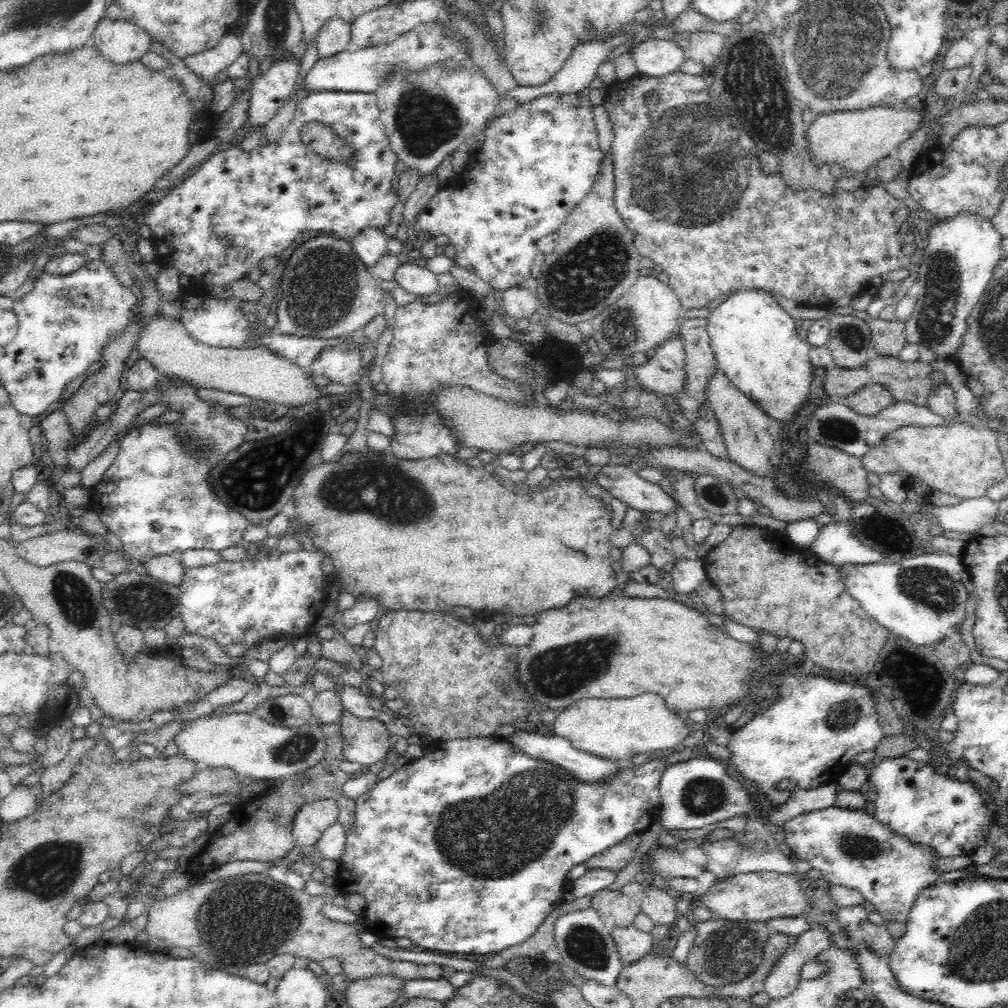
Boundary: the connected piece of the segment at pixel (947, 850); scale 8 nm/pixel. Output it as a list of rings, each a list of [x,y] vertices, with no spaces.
[[[903,756],[877,761],[871,768],[869,780],[874,783],[877,792],[874,812],[876,820],[892,832],[905,836],[912,844],[929,846],[940,857],[970,857],[979,846],[986,844],[988,826],[994,824],[994,819],[986,794],[974,787],[970,780],[960,781],[949,775],[938,774],[928,763]]]

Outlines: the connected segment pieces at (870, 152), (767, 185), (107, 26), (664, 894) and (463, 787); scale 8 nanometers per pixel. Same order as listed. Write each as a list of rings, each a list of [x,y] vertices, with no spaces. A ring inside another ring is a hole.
[[[900,105],[900,110],[876,106],[862,111],[824,113],[807,126],[809,152],[815,164],[836,163],[850,175],[862,176],[880,158],[891,156],[913,132],[923,124],[923,110],[911,110]]]
[[[680,70],[658,78],[639,73],[626,82],[618,81],[610,84],[602,102],[602,106],[608,111],[614,130],[614,141],[611,147],[615,179],[614,206],[626,227],[632,231],[633,244],[640,257],[652,259],[654,265],[660,266],[668,274],[668,285],[682,301],[682,312],[690,310],[690,308],[704,308],[721,294],[728,294],[731,290],[735,291],[740,288],[777,292],[780,296],[796,300],[800,306],[830,309],[833,307],[834,301],[842,296],[853,294],[863,297],[870,278],[910,267],[911,262],[902,235],[907,225],[911,223],[912,212],[902,200],[894,198],[890,192],[877,185],[862,187],[856,192],[836,189],[834,196],[825,196],[816,190],[795,192],[785,184],[779,173],[767,176],[760,168],[760,151],[756,144],[750,136],[746,135],[745,130],[736,124],[736,119],[724,103],[712,95],[712,90],[706,85],[706,78],[707,75],[684,74]],[[650,92],[655,92],[657,100],[659,100],[654,106],[646,101],[646,96]]]
[[[103,16],[95,26],[92,42],[105,59],[126,64],[142,58],[153,40],[137,24]]]
[[[649,888],[643,892],[644,897],[640,902],[641,912],[647,914],[655,925],[670,925],[679,915],[676,902],[679,896],[669,894],[664,888]]]
[[[471,737],[448,742],[433,742],[425,746],[425,755],[400,767],[389,777],[380,779],[376,784],[358,798],[355,798],[355,817],[351,827],[345,830],[346,844],[339,871],[336,874],[336,889],[347,896],[358,893],[366,901],[362,915],[364,927],[379,938],[410,938],[414,945],[425,950],[453,952],[458,954],[490,954],[510,948],[524,942],[536,932],[538,925],[552,912],[558,904],[564,902],[566,893],[567,872],[573,866],[583,864],[592,856],[608,850],[621,843],[629,834],[643,834],[650,828],[659,815],[661,798],[659,784],[666,768],[660,760],[650,760],[636,768],[620,769],[611,779],[599,783],[584,783],[566,769],[554,766],[553,763],[528,756],[525,752],[512,747],[508,740],[496,737]]]

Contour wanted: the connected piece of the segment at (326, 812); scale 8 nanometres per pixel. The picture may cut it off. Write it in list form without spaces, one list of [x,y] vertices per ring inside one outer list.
[[[318,799],[303,804],[292,820],[294,846],[312,846],[317,844],[322,833],[335,822],[339,808],[334,799]]]

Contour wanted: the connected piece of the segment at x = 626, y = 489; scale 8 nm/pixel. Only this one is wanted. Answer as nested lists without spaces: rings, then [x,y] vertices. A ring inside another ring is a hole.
[[[604,465],[593,480],[628,507],[661,519],[670,512],[676,513],[678,503],[671,492],[666,493],[658,483],[640,478],[629,466]]]

